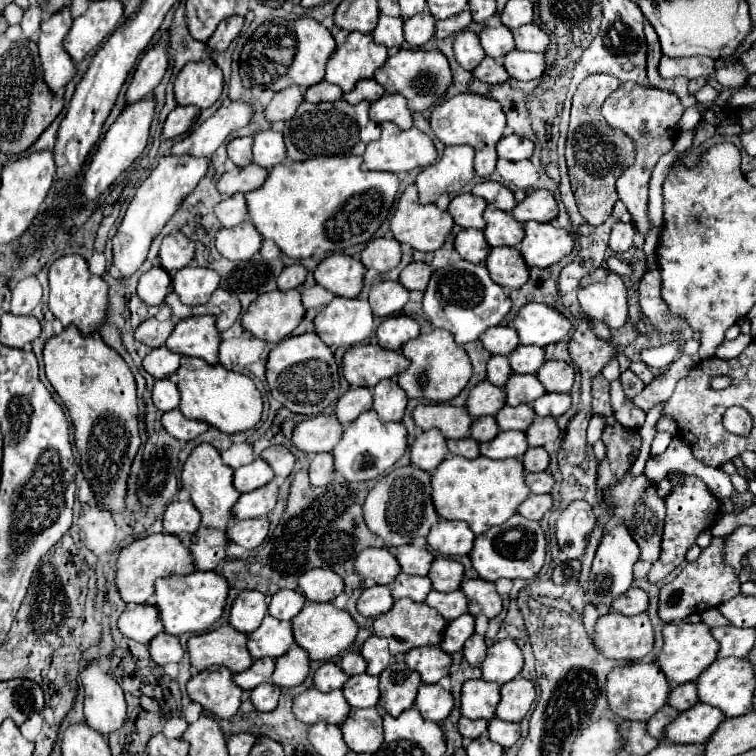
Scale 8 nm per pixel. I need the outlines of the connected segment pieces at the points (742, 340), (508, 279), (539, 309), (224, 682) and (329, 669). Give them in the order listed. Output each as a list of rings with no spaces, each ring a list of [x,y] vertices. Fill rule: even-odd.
[[[738,335],[734,341],[724,341],[720,345],[720,349],[716,349],[716,357],[720,357],[720,359],[734,359],[748,347],[750,341],[752,341],[750,335]]]
[[[516,247],[490,249],[486,257],[486,267],[490,271],[492,281],[508,291],[522,287],[530,277],[528,267],[524,265],[524,259],[520,257],[520,251]]]
[[[526,303],[512,319],[512,327],[518,331],[522,345],[546,347],[546,343],[562,341],[572,329],[570,321],[556,309],[544,303]]]
[[[208,667],[188,681],[186,693],[214,717],[230,719],[240,707],[242,689],[232,681],[230,669]]]
[[[322,663],[314,673],[314,687],[320,691],[332,691],[342,689],[344,681],[348,681],[348,675],[336,665],[336,663]]]

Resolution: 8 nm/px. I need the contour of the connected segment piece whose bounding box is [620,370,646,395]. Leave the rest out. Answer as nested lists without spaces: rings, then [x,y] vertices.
[[[626,370],[620,375],[620,381],[623,386],[624,393],[628,395],[629,388],[636,390],[637,392],[644,389],[646,386],[632,371]]]

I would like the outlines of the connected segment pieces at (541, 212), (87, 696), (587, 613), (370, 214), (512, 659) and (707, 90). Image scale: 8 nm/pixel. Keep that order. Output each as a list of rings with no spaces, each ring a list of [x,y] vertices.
[[[544,189],[530,191],[526,195],[526,199],[512,209],[512,217],[520,223],[526,223],[526,221],[548,223],[548,221],[556,219],[556,215],[558,215],[558,205],[556,205],[552,193],[544,191]]]
[[[90,661],[80,671],[80,683],[84,685],[84,717],[88,725],[106,735],[120,729],[126,719],[126,701],[118,681],[104,673],[98,661]]]
[[[588,601],[588,603],[584,605],[584,627],[586,627],[586,631],[588,631],[590,637],[594,637],[596,619],[598,619],[598,611],[596,611],[596,607]]]
[[[332,155],[332,157],[316,157],[298,163],[280,163],[266,177],[264,185],[246,193],[248,217],[264,239],[270,239],[278,245],[278,249],[292,259],[304,259],[312,255],[326,255],[334,251],[342,251],[346,247],[370,241],[374,231],[388,217],[394,197],[398,191],[398,177],[392,173],[376,173],[362,169],[362,157],[350,155]]]
[[[502,639],[496,641],[492,647],[488,647],[480,671],[484,681],[494,681],[498,685],[504,685],[522,671],[522,665],[524,659],[520,647],[512,639]]]
[[[706,85],[706,87],[698,89],[698,91],[694,93],[694,97],[696,97],[698,101],[704,101],[704,103],[708,103],[708,105],[712,107],[712,105],[714,105],[714,99],[718,97],[718,93],[720,93],[720,91],[716,91],[716,89],[712,89],[710,85]]]

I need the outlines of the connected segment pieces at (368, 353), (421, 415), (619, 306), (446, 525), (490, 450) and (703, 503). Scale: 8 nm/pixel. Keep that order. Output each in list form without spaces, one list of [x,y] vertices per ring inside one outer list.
[[[362,343],[344,353],[342,375],[346,381],[358,381],[358,387],[374,387],[380,379],[396,377],[408,365],[408,359],[398,351],[386,351],[380,349],[380,345]]]
[[[420,403],[412,411],[412,419],[420,429],[440,429],[446,439],[468,437],[472,423],[466,407],[454,407],[450,403]]]
[[[608,273],[604,281],[578,289],[582,311],[596,321],[604,321],[610,329],[618,329],[628,319],[626,285],[616,273]]]
[[[438,519],[438,523],[432,525],[426,541],[440,555],[458,557],[472,551],[474,533],[468,529],[468,525],[464,525],[464,521]]]
[[[500,431],[492,441],[480,443],[480,455],[490,459],[522,457],[526,449],[528,449],[528,441],[524,441],[522,431]]]
[[[684,475],[682,485],[674,487],[666,497],[666,523],[664,523],[664,539],[662,539],[662,555],[652,565],[648,579],[652,583],[662,581],[670,571],[674,571],[686,557],[686,551],[696,543],[696,537],[716,521],[720,515],[720,501],[710,493],[708,485],[696,475]]]

